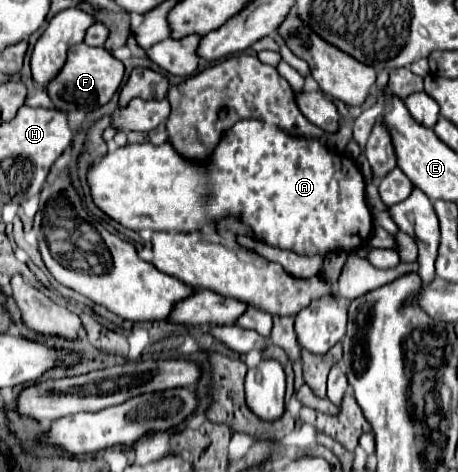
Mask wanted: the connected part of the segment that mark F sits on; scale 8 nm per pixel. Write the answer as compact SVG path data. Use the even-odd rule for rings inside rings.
M84 43L72 45L68 49L66 65L60 69L60 73L44 87L48 93L52 105L60 111L92 111L102 105L106 105L116 89L120 87L124 77L124 65L114 59L106 49L100 47L88 47Z

